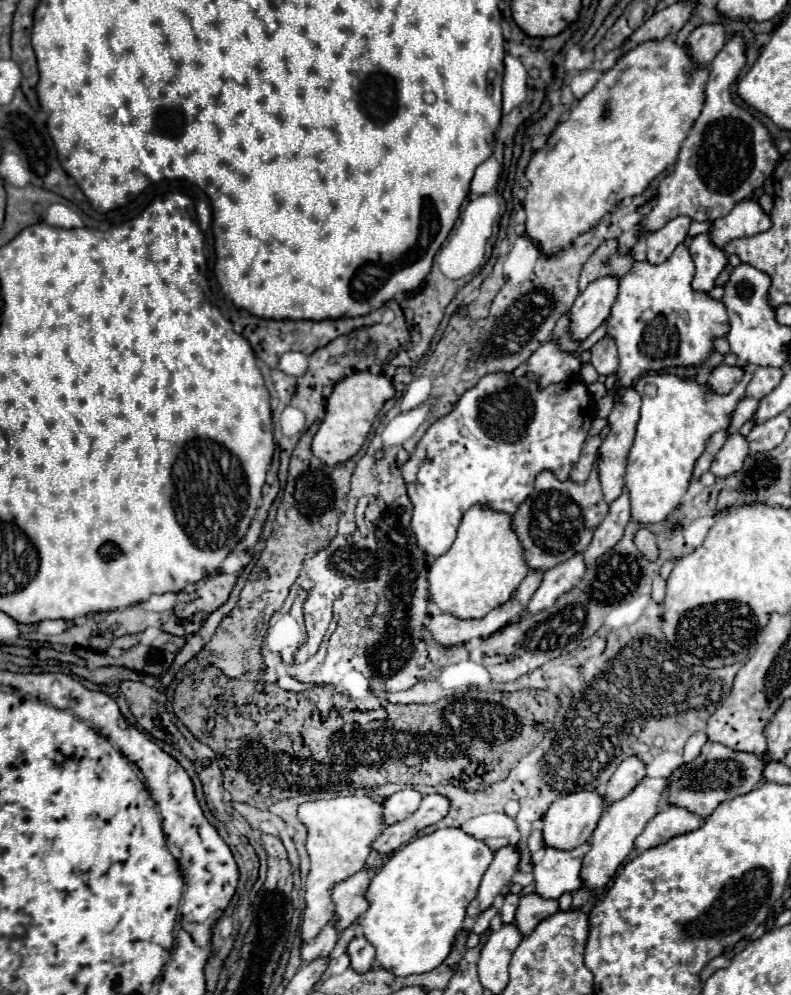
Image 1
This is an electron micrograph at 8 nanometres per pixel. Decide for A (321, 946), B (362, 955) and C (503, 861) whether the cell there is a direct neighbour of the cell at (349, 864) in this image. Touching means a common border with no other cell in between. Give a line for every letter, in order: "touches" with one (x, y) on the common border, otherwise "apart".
A: touches (324, 927)
B: apart
C: apart

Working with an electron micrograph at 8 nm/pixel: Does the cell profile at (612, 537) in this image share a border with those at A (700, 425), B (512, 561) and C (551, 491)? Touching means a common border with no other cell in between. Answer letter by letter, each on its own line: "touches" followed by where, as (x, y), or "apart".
A: touches (629, 502)
B: apart
C: touches (595, 528)

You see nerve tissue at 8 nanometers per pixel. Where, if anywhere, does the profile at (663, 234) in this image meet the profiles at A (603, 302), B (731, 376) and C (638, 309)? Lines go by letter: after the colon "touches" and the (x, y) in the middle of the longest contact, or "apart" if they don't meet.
A: apart
B: apart
C: touches (666, 259)

